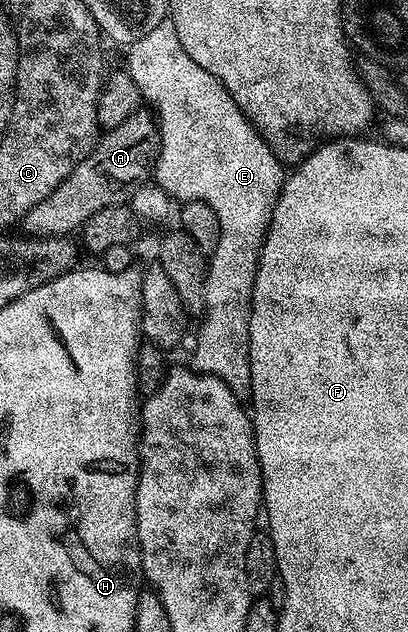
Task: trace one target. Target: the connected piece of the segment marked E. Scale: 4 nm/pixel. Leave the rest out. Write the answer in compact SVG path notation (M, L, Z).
M170 19L158 23L150 35L142 35L138 43L127 46L126 72L132 76L141 98L150 106L160 131L160 153L156 157L155 184L164 189L176 203L201 201L218 215L220 238L218 247L210 254L208 267L208 302L202 314L200 330L196 333L196 350L191 364L201 373L209 373L231 389L248 391L252 388L250 375L250 311L260 248L272 218L272 209L284 184L286 169L262 135L248 121L247 115L234 103L230 91L210 71L205 71L182 51L178 31Z

